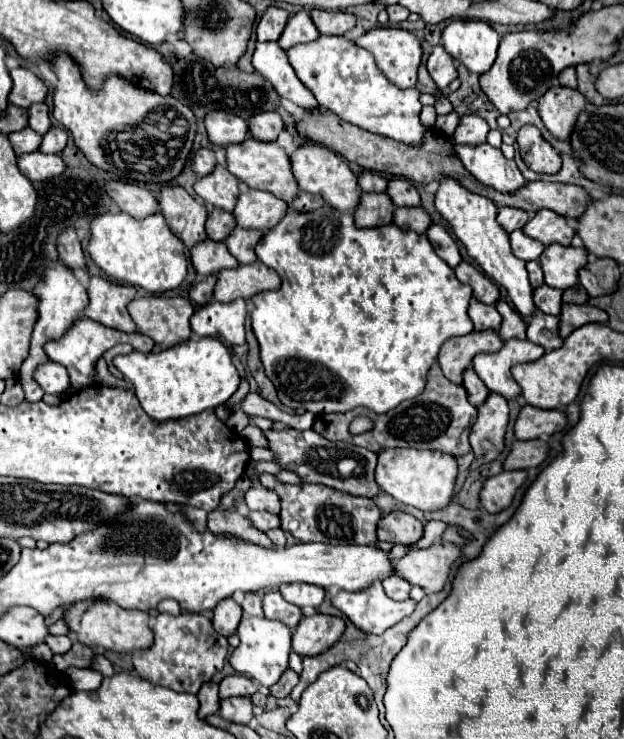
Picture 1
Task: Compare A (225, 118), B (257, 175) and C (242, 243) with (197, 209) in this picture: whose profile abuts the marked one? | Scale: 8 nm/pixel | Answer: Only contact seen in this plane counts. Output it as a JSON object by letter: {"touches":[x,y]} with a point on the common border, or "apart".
{"A":"apart","B":"apart","C":"apart"}

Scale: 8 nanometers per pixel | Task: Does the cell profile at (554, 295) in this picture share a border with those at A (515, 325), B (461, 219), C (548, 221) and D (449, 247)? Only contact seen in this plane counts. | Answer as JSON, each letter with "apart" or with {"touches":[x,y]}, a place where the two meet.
{"A":"apart","B":{"touches":[533,300]},"C":"apart","D":"apart"}

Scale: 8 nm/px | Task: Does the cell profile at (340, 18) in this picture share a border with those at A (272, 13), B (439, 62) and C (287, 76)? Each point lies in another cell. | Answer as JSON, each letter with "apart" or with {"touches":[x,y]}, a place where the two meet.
{"A":"apart","B":"apart","C":"apart"}

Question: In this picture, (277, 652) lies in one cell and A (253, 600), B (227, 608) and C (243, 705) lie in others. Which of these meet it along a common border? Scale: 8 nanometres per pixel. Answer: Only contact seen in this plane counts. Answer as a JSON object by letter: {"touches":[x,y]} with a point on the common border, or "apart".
{"A":{"touches":[253,615]},"B":{"touches":[239,623]},"C":"apart"}

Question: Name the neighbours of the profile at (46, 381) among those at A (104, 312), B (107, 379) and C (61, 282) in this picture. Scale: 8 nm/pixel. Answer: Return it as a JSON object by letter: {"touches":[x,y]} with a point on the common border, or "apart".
{"A":"apart","B":"apart","C":{"touches":[35,379]}}

